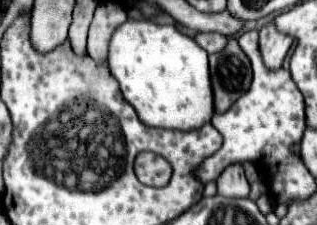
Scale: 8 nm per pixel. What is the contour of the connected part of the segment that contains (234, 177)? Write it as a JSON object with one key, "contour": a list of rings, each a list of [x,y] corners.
{"contour":[[[233,164],[223,170],[223,174],[217,178],[217,194],[227,198],[249,198],[249,182],[241,164]]]}

